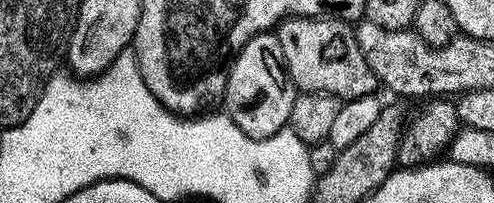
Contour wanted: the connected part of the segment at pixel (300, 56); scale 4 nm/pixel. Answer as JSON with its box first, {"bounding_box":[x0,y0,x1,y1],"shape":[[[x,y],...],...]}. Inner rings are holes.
{"bounding_box":[274,18,377,100],"shape":[[[285,18],[274,30],[292,82],[310,94],[329,94],[341,100],[366,98],[377,93],[376,73],[362,56],[349,23],[336,18]]]}

